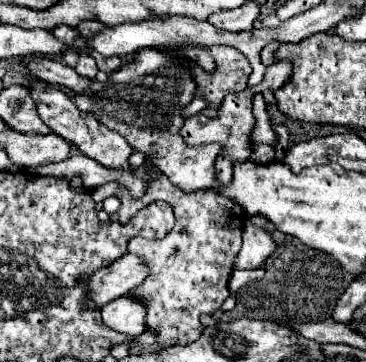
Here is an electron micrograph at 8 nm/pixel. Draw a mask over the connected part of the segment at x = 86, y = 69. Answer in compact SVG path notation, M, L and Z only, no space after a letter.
M85 55L79 59L75 71L81 75L81 77L87 77L87 79L95 79L97 75L97 65L95 65L95 59L91 55Z

